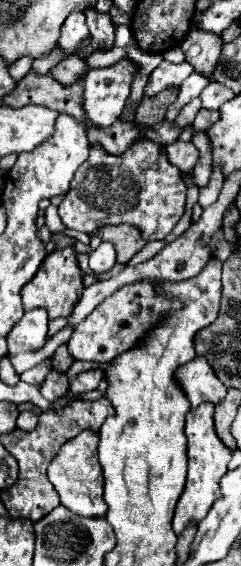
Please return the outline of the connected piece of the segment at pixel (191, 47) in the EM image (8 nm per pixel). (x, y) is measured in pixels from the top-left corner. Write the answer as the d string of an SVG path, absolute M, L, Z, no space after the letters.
M192 29L184 41L180 43L186 61L194 65L196 71L202 71L206 75L212 75L216 61L220 57L222 51L222 37L208 33L208 31L200 31L200 29Z

